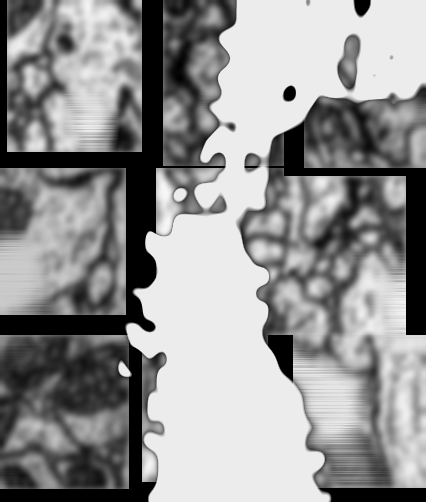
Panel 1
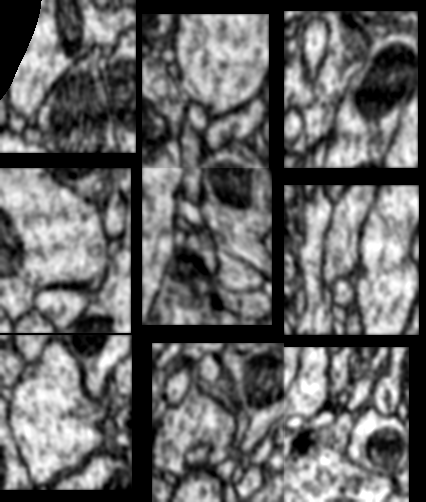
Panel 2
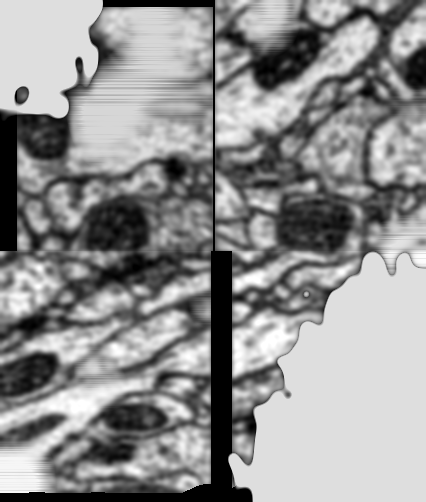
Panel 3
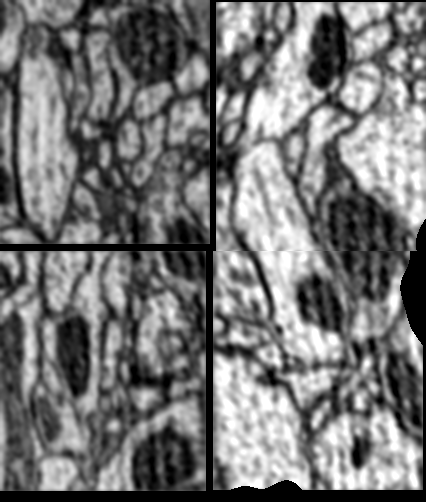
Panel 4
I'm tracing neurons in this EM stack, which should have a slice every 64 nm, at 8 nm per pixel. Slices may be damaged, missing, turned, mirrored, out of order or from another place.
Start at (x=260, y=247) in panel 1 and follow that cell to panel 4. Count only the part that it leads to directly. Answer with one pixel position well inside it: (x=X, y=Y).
(x=187, y=119)

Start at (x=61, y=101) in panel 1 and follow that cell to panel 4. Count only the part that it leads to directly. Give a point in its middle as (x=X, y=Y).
(x=362, y=87)

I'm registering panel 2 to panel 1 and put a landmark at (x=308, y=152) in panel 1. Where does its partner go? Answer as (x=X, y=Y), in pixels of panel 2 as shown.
(x=272, y=407)

